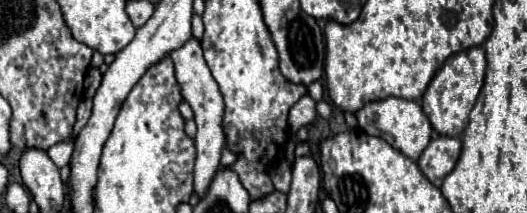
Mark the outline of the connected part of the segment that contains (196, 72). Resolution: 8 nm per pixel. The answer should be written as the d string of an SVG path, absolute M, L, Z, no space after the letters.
M190 37L180 49L174 49L170 53L172 61L174 61L174 71L176 71L176 79L178 85L182 89L182 99L192 107L194 111L194 121L198 125L198 133L194 137L196 141L196 167L194 167L194 191L200 197L204 197L204 189L208 189L208 181L212 181L212 177L216 177L216 169L220 169L220 153L224 149L226 137L222 131L222 115L224 115L224 101L218 89L218 83L214 81L204 57L202 57L202 47L200 41L196 37Z

